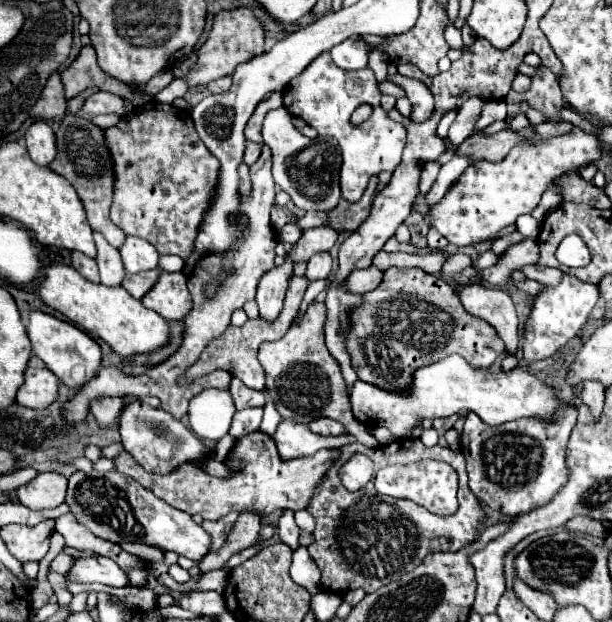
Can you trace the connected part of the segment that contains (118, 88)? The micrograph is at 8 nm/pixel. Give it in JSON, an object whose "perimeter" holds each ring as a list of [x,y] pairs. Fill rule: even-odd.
{"perimeter":[[[93,47],[81,49],[81,55],[75,59],[75,63],[61,73],[61,81],[63,81],[63,87],[65,87],[65,99],[75,97],[89,87],[95,87],[95,89],[103,89],[103,91],[119,95],[121,99],[131,101],[133,107],[137,107],[139,103],[143,105],[143,103],[153,101],[151,95],[141,97],[141,93],[139,95],[131,93],[131,89],[125,83],[103,73],[97,65],[97,55],[95,55]]]}

